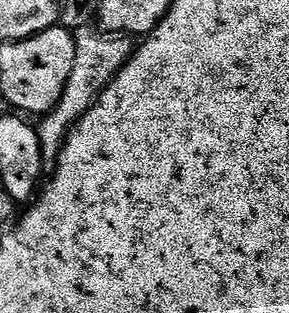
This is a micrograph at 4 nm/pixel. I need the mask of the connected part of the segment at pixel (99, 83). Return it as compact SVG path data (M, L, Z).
M92 24L85 25L73 33L75 39L75 67L71 67L71 79L67 79L67 87L63 87L63 95L55 107L44 114L38 122L37 134L40 139L40 150L43 154L44 174L51 175L57 169L57 156L65 138L89 108L97 101L97 96L109 86L113 76L129 61L135 45L128 36L107 33Z

